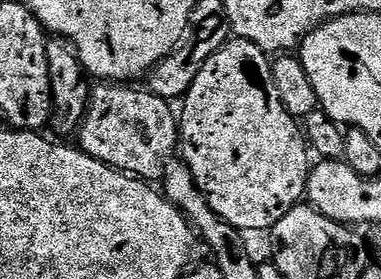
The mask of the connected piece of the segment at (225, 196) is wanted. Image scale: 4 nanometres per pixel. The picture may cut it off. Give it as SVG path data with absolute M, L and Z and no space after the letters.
M240 37L226 41L205 63L205 67L201 67L201 71L197 71L197 79L193 79L186 97L182 98L183 113L181 109L178 114L182 164L186 165L188 171L193 175L193 179L197 183L197 187L205 195L209 207L213 207L213 211L222 221L229 223L237 230L245 228L272 230L274 225L291 208L304 200L307 191L307 176L311 174L313 168L313 157L309 152L309 144L304 130L301 128L300 122L291 117L289 111L285 111L285 107L281 103L281 95L277 95L277 83L273 79L273 71L271 70L272 64L272 58L264 53L261 47L257 47L257 43L249 43Z

